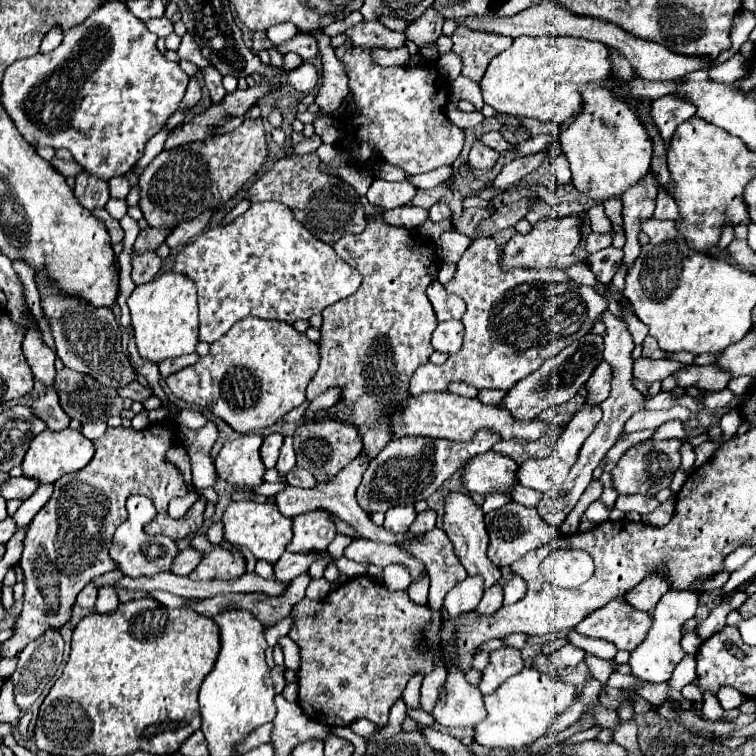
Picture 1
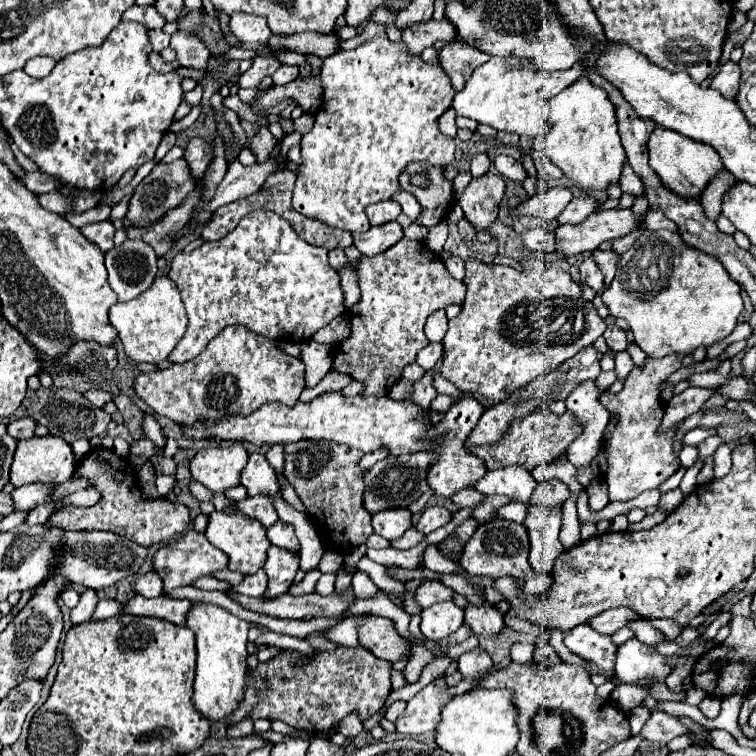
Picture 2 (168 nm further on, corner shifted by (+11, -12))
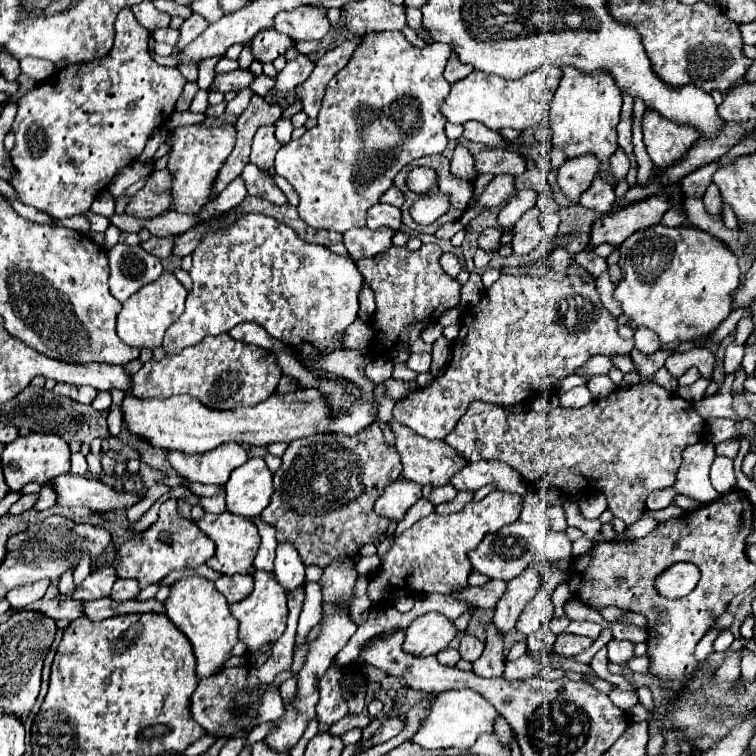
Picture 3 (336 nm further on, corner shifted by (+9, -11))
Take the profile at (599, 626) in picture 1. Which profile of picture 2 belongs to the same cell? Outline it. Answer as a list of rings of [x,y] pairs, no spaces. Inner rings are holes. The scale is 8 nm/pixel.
[[[581,624],[565,634],[565,646],[579,654],[581,658],[593,662],[607,674],[613,672],[613,664],[617,660],[617,644],[611,640],[611,636],[601,636],[589,624]]]

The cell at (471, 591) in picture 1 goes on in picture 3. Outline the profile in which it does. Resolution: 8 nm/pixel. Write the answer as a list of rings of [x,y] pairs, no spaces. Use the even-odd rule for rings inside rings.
[[[441,613],[417,617],[405,629],[405,651],[411,655],[437,655],[455,637],[455,625]]]

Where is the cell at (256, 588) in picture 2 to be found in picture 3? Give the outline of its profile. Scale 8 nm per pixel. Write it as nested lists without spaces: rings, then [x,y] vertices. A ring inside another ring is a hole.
[[[223,575],[221,579],[215,581],[215,587],[219,589],[219,593],[223,593],[223,597],[229,603],[239,603],[243,601],[251,589],[253,589],[253,577],[251,575]]]

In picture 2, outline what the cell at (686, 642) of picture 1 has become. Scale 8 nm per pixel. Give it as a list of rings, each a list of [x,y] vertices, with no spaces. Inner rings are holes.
[[[641,620],[641,622],[637,622],[637,624],[629,624],[629,628],[635,632],[637,640],[641,640],[643,644],[661,646],[661,644],[667,642],[667,636],[665,636],[661,630],[653,628],[647,620]]]

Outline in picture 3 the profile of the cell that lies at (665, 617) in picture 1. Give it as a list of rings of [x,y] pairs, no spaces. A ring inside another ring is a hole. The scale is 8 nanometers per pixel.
[[[611,639],[611,641],[607,643],[607,657],[609,657],[611,663],[625,665],[625,661],[629,661],[629,659],[633,657],[633,643]]]

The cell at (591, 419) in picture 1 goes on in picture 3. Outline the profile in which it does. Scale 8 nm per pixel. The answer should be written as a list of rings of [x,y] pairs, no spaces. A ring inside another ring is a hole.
[[[549,505],[545,511],[545,521],[553,531],[565,531],[567,521],[565,521],[565,511],[561,505]]]

